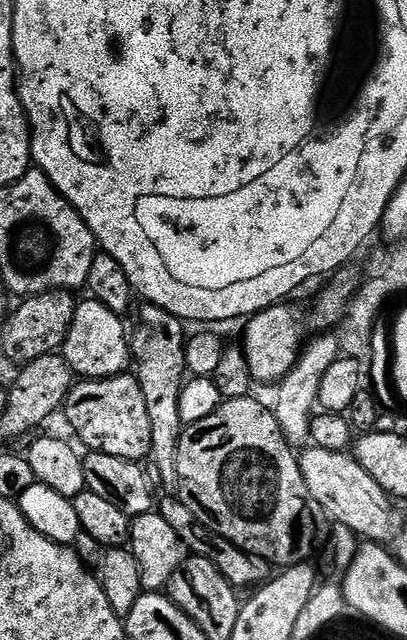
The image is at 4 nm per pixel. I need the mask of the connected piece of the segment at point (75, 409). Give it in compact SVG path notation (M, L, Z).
M122 374L106 380L82 379L74 383L63 405L73 432L89 452L115 454L115 458L144 461L152 450L152 424L136 375Z

